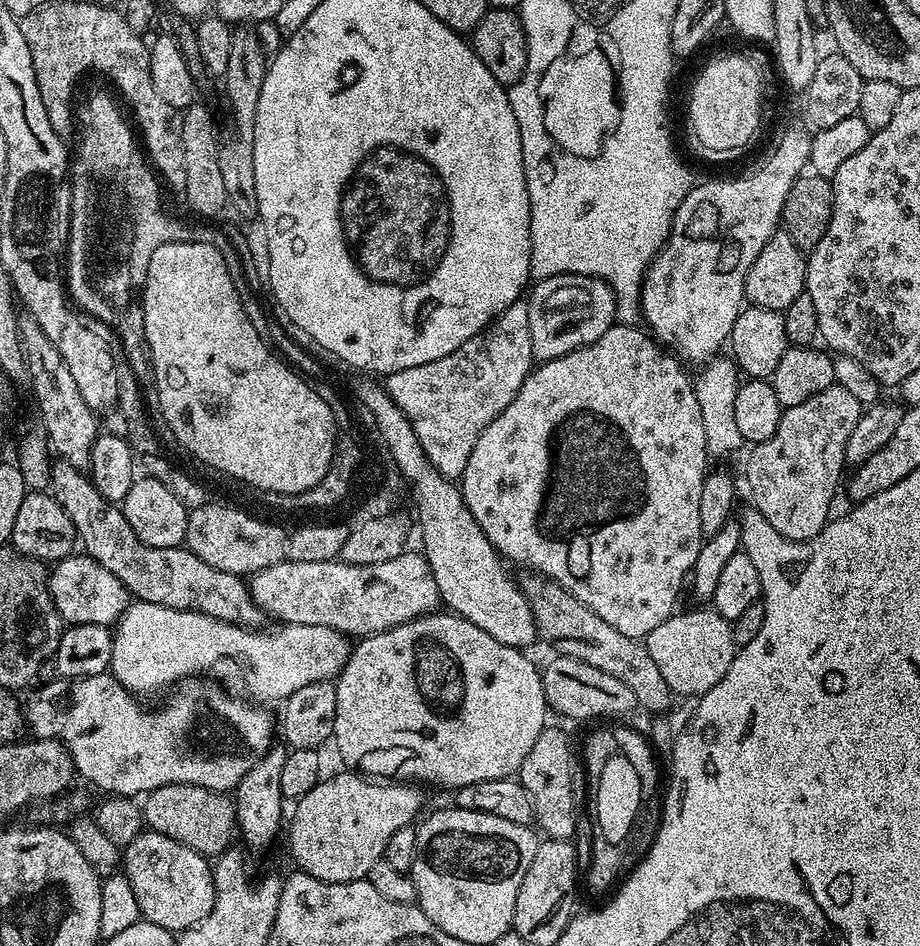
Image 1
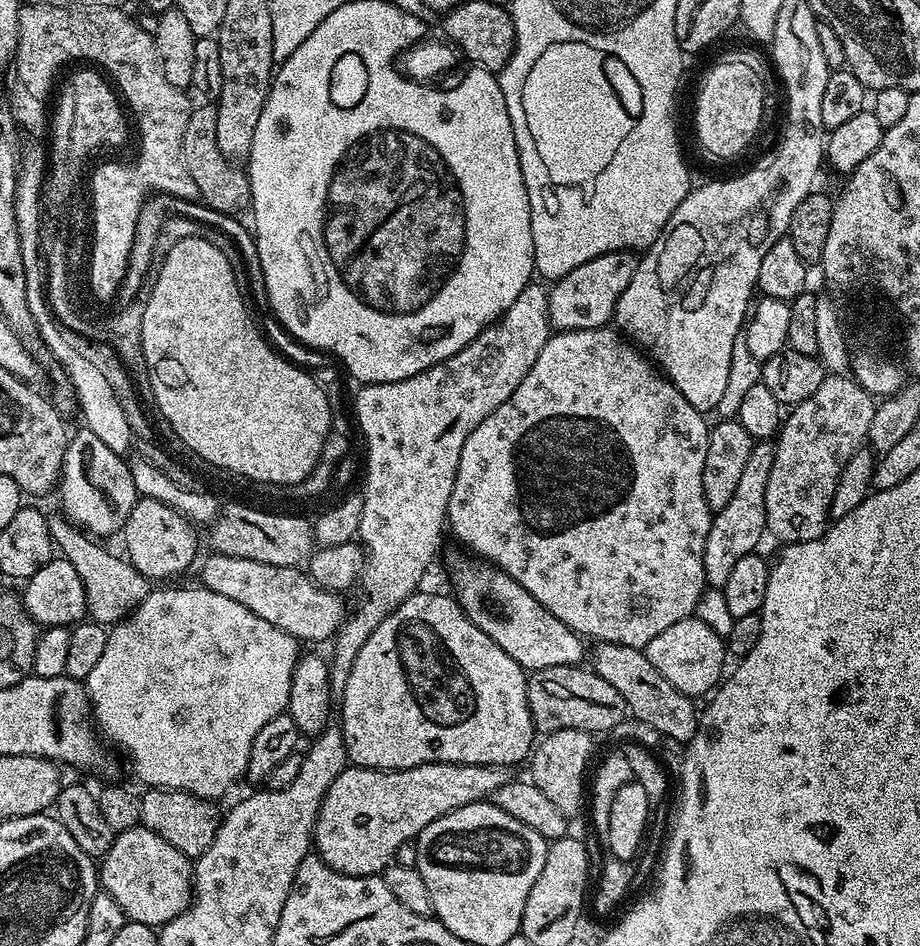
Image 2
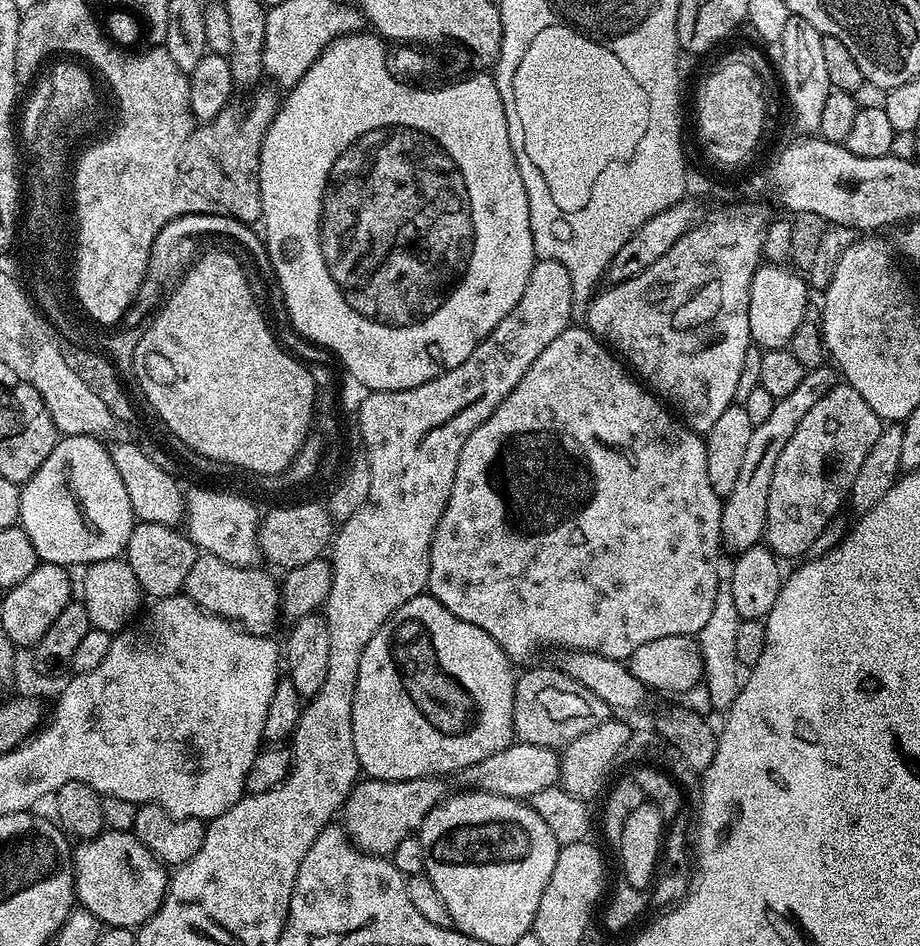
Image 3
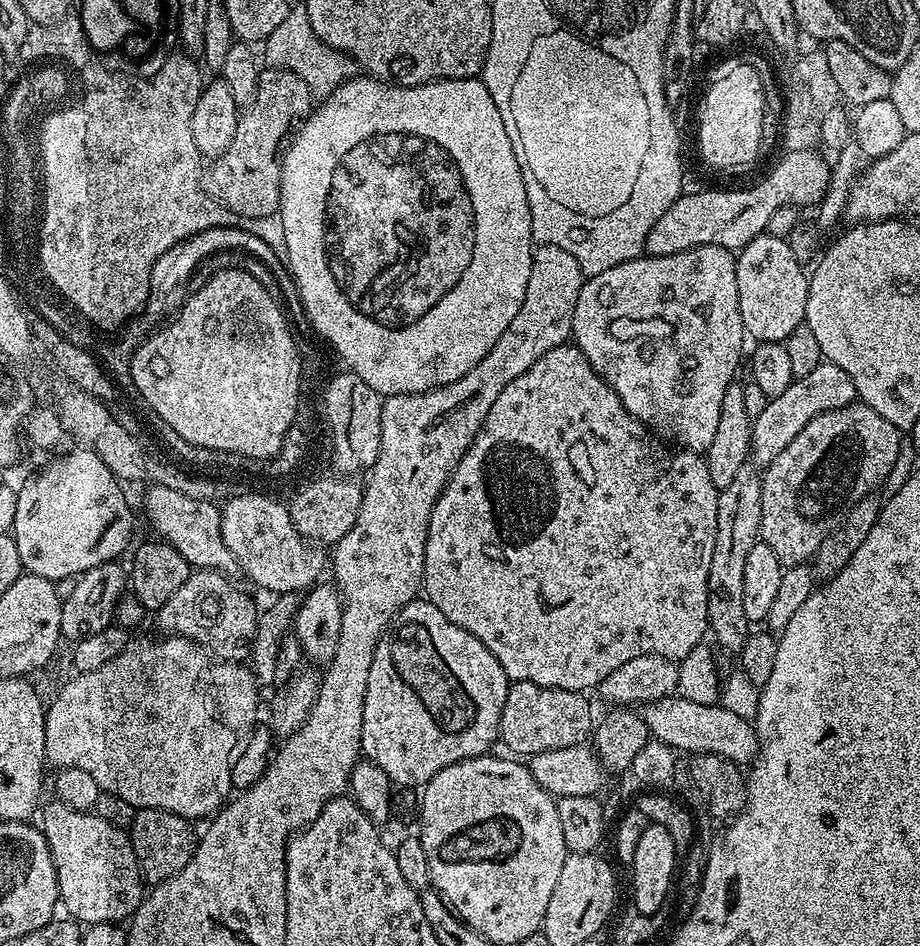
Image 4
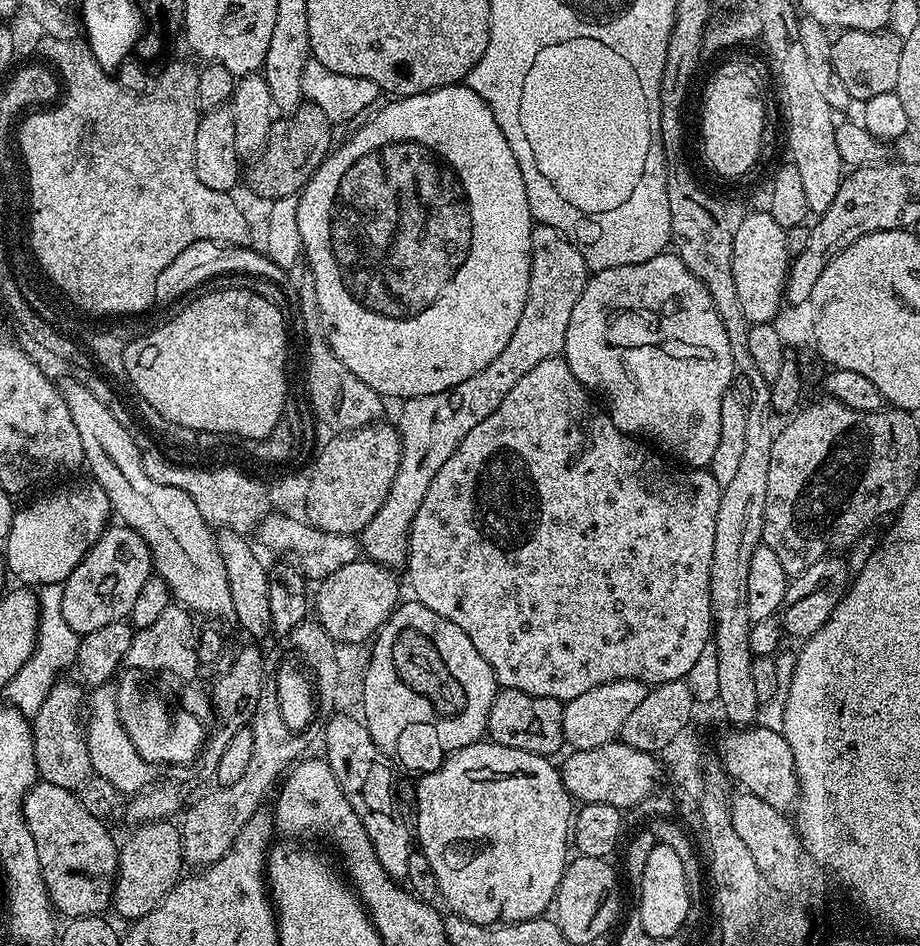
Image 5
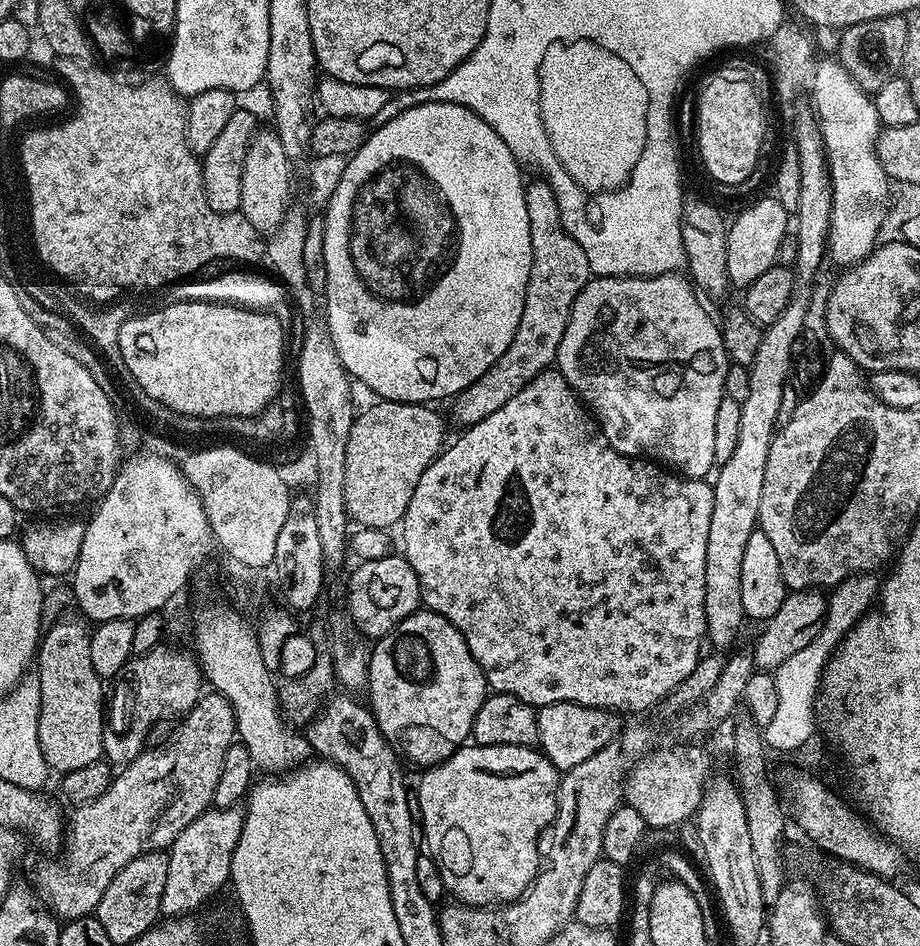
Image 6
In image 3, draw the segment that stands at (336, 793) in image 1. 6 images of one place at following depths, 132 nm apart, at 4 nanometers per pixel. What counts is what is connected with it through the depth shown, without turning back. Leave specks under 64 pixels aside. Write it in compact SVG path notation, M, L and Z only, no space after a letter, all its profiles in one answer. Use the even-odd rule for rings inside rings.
M513 742L507 744L498 754L482 758L482 762L466 766L462 770L463 787L477 792L489 792L511 800L527 801L538 790L555 788L560 782L560 752L546 746L534 746ZM423 776L417 780L374 780L364 778L357 783L348 796L342 809L342 824L356 847L372 856L391 857L394 846L402 838L413 835L423 826L424 820L436 809L437 804L445 799L443 779L434 776Z

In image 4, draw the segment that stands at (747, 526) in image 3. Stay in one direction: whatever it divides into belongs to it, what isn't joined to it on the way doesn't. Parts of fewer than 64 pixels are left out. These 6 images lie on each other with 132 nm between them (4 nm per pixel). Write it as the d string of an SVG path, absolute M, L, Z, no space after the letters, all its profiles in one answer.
M830 363L819 364L810 374L802 374L795 377L790 386L782 394L769 399L766 410L758 414L758 418L752 421L752 455L751 463L756 466L766 466L798 438L798 434L818 414L844 408L847 404L857 403L858 397L854 378L842 370L842 366L834 366Z

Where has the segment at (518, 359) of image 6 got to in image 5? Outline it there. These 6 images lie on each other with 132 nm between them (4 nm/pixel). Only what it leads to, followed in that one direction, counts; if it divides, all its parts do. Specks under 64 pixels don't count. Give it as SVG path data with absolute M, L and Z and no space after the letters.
M545 224L533 227L530 286L522 318L518 318L518 326L514 326L514 334L510 342L506 342L502 354L498 354L498 358L494 358L486 370L474 374L474 378L466 378L466 382L458 382L458 386L450 390L410 398L399 405L398 474L394 474L394 482L390 486L390 494L386 494L386 502L382 502L382 510L370 518L358 536L363 555L367 559L393 570L405 567L414 514L418 514L418 506L422 506L422 498L426 498L426 490L430 482L434 482L434 474L438 474L446 458L458 450L462 438L466 438L466 434L470 434L478 422L490 418L490 414L498 410L502 398L514 390L514 385L523 376L530 374L538 362L546 362L546 358L563 353L566 326L570 326L570 314L578 298L582 298L582 290L589 275L590 270L580 251L558 229Z

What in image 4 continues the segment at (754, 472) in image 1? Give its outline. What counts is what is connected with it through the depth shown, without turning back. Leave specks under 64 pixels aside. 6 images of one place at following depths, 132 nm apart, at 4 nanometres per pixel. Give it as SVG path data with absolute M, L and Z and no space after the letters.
M859 402L847 404L844 408L830 410L818 414L806 427L774 458L774 462L766 465L762 472L762 526L760 540L774 554L778 554L778 562L785 569L798 564L807 564L813 559L826 539L826 534L834 530L846 518L846 514L862 498L873 495L876 487L891 474L900 460L901 429L895 428L882 414L874 414L870 406Z

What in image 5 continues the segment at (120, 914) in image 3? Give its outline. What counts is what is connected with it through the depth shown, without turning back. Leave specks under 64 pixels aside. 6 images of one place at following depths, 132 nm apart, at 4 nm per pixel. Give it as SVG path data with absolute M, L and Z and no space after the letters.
M40 780L24 799L24 817L34 834L34 847L38 850L38 862L42 866L42 878L46 882L48 897L57 913L64 918L101 915L112 903L112 891L116 889L116 871L120 865L118 840L108 833L101 817L90 814L82 806L79 795L71 788L50 786L50 782Z

